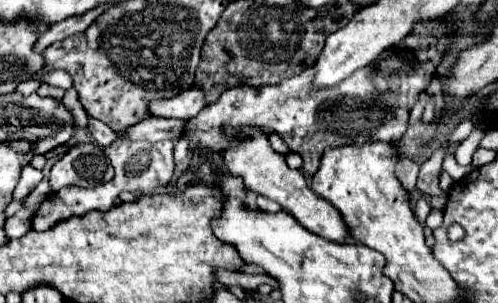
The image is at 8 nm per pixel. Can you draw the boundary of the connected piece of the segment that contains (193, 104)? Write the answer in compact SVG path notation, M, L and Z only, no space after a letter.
M191 86L183 92L179 92L173 98L167 100L159 100L151 104L151 114L153 116L161 116L161 118L181 118L181 120L189 120L195 114L199 114L201 108L205 108L205 92L199 90L199 86Z

